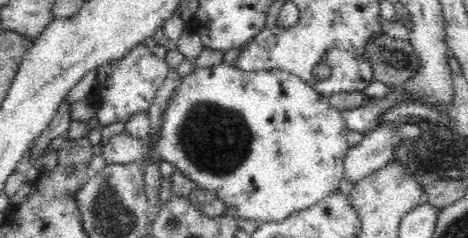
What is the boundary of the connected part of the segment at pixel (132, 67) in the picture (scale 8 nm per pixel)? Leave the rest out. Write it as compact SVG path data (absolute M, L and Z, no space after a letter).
M144 45L136 46L121 58L98 66L95 69L95 93L88 99L96 101L98 107L96 116L100 127L110 123L126 123L132 114L146 112L150 109L157 91L168 78L170 66L166 60L154 56Z

